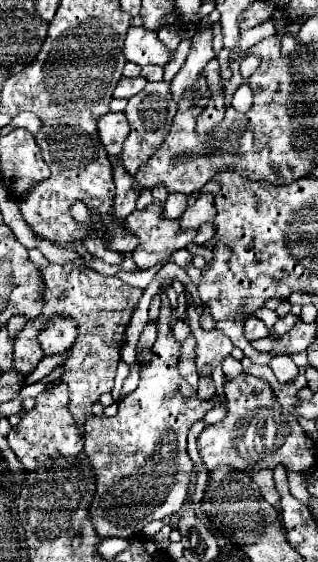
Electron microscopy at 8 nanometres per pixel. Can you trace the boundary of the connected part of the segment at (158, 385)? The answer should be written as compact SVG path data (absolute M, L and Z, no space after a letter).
M161 307L161 315L157 319L157 341L151 347L151 361L141 367L141 379L137 389L119 401L119 411L115 417L97 417L91 415L85 421L85 453L91 453L93 469L97 475L97 491L91 505L91 519L97 533L105 537L133 537L139 535L141 529L155 519L163 519L167 515L175 515L181 511L187 499L187 485L191 479L193 461L187 455L187 431L191 425L205 417L205 413L213 407L213 401L199 399L197 391L179 377L175 369L179 361L179 341L175 341L171 333L171 309Z

